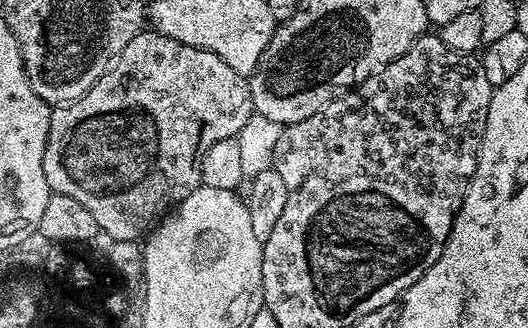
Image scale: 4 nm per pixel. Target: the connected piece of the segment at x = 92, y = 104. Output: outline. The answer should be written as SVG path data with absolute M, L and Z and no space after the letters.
M144 30L137 33L133 42L129 42L129 46L125 46L125 50L121 50L121 54L108 68L106 74L90 90L81 94L81 98L71 101L70 104L52 107L49 134L45 142L45 162L43 163L47 185L51 187L52 193L69 194L69 198L81 202L81 206L85 206L85 210L89 210L89 214L93 214L100 233L104 237L107 235L108 241L138 241L150 233L160 218L168 215L181 201L189 198L189 194L193 194L193 190L197 190L202 185L201 162L205 150L209 150L209 146L221 142L221 138L238 137L241 126L245 126L245 122L249 122L252 114L251 85L248 77L237 74L237 70L233 70L233 66L229 66L229 62L225 62L225 58L217 58L217 54L204 48L185 46L185 42L177 42L173 38L162 36L160 32Z

